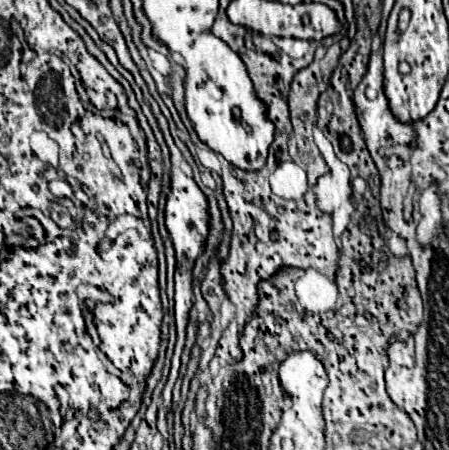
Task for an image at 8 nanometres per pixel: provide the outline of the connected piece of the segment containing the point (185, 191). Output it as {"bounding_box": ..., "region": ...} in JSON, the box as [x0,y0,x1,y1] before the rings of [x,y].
{"bounding_box":[165,159,209,337],"region":[[[175,159],[173,169],[171,169],[171,187],[169,187],[167,205],[165,205],[165,225],[167,225],[167,231],[169,231],[171,239],[173,239],[173,247],[175,247],[175,253],[177,253],[175,321],[177,321],[177,337],[183,337],[185,335],[185,327],[187,327],[187,315],[189,315],[189,309],[191,309],[191,299],[193,299],[191,267],[193,267],[195,259],[199,257],[201,249],[203,249],[203,241],[205,241],[207,229],[209,229],[209,213],[207,213],[207,199],[205,199],[205,195],[201,193],[197,183],[181,171],[177,159]]]}

